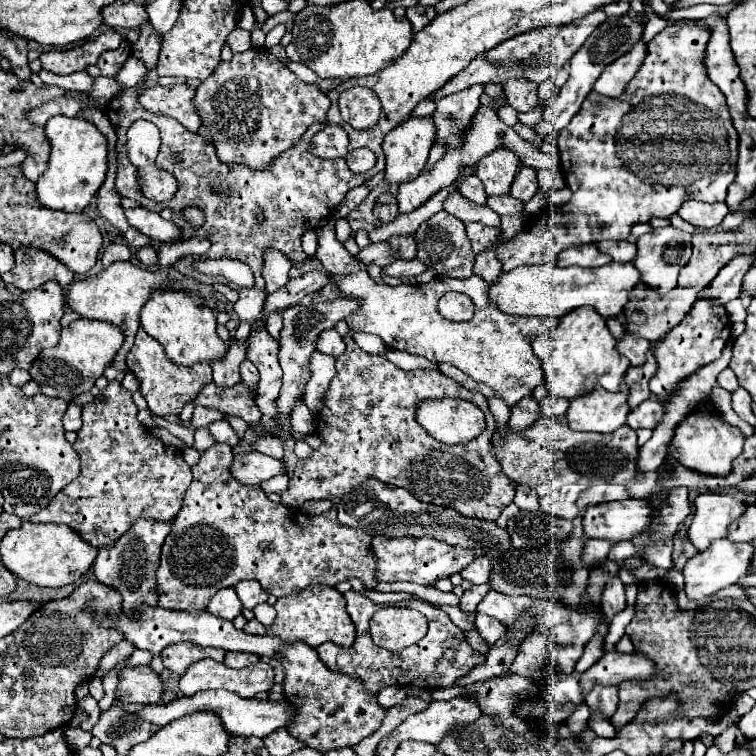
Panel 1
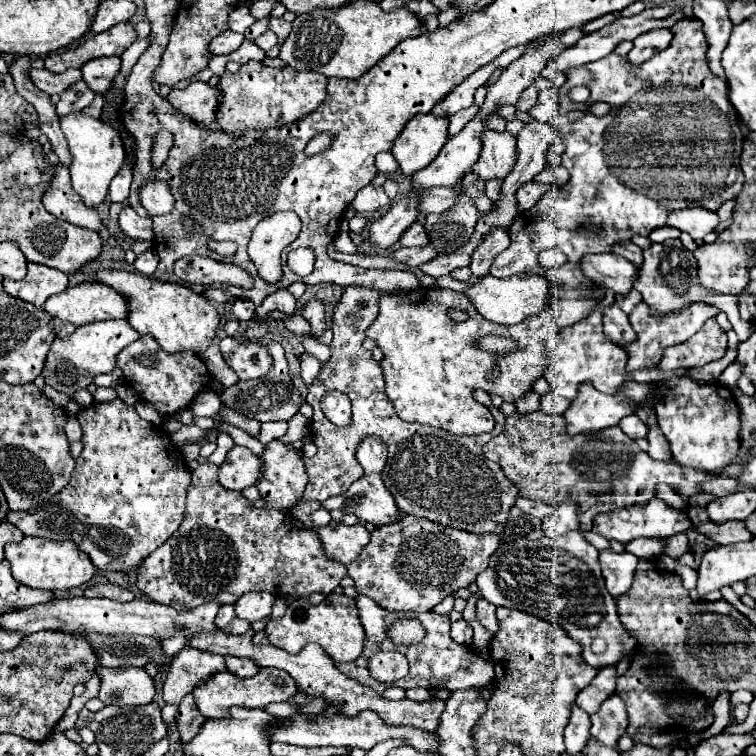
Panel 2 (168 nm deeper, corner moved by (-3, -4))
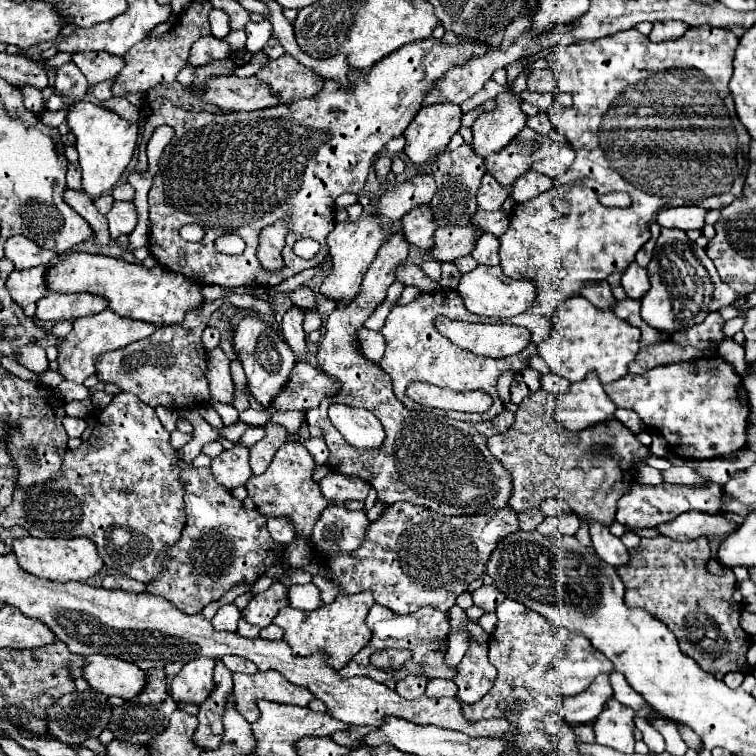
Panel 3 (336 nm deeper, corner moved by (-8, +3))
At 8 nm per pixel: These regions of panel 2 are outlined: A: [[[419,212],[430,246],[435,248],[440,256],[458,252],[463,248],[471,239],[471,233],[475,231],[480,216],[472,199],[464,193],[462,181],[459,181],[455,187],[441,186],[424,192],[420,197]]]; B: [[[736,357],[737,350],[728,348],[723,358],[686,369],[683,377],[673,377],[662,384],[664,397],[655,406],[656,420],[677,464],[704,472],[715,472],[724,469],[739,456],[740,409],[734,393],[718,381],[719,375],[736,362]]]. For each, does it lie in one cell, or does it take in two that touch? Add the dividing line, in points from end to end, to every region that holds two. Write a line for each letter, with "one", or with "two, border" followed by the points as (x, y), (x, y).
A: two, border (454, 187), (457, 194), (454, 205), (440, 213), (428, 212), (422, 219)
B: two, border (683, 377), (695, 379), (700, 383), (717, 381)

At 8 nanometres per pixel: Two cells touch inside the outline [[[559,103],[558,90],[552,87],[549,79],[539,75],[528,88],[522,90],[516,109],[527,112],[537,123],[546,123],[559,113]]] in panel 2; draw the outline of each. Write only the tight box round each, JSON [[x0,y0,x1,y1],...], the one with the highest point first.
[[516,75,552,113],[529,87,559,122]]

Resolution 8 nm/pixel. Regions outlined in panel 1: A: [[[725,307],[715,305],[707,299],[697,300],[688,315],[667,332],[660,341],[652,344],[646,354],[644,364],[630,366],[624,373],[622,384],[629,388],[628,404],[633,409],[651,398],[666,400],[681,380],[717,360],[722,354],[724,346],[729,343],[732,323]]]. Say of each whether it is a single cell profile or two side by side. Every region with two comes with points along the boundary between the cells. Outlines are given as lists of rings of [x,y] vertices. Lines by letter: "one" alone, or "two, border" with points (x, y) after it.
A: two, border (652, 346), (656, 360), (656, 369), (648, 382), (648, 387), (654, 397)

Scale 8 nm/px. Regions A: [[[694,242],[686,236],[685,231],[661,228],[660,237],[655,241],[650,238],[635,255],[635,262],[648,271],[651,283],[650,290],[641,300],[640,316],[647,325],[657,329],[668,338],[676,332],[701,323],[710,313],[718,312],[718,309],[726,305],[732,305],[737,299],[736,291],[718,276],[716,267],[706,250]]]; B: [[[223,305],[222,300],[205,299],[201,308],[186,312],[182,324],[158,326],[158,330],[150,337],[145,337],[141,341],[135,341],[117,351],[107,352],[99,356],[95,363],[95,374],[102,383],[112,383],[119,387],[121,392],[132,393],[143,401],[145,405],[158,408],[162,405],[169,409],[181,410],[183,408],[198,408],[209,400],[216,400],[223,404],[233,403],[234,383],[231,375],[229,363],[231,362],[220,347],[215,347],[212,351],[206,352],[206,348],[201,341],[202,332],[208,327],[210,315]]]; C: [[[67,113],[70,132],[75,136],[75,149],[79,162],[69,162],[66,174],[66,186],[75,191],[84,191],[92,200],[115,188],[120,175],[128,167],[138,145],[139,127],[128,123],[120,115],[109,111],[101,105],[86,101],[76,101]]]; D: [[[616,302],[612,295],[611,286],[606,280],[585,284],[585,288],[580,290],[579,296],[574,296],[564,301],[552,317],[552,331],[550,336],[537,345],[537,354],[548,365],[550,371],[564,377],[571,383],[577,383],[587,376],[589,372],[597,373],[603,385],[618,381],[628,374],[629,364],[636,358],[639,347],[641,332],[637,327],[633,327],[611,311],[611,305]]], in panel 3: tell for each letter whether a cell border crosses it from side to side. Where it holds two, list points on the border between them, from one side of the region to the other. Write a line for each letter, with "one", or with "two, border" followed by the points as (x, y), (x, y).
A: two, border (656, 240), (651, 254), (645, 267)
B: two, border (207, 352), (205, 378), (211, 399)
C: two, border (79, 162), (80, 176), (81, 190)
D: two, border (579, 296), (587, 298), (595, 306), (610, 310)

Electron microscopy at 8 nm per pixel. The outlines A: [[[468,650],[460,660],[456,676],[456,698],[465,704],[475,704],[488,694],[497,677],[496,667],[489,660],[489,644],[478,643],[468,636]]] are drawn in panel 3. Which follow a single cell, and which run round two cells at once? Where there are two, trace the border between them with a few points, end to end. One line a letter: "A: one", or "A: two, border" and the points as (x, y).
A: one

